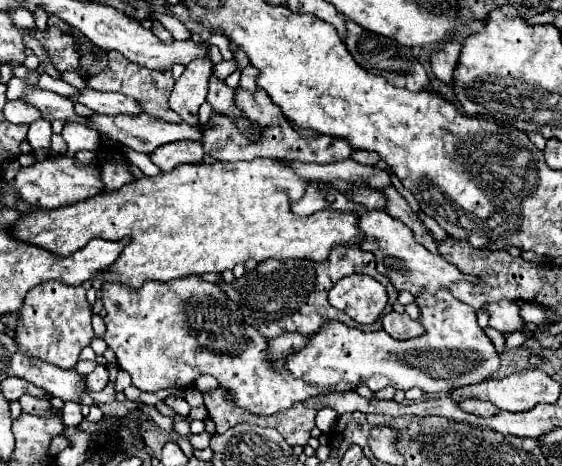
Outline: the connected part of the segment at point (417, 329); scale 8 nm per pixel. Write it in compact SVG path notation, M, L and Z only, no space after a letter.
M392 311L384 315L382 325L384 325L384 331L396 339L412 339L412 337L424 335L424 327L418 321L410 319L406 313Z

